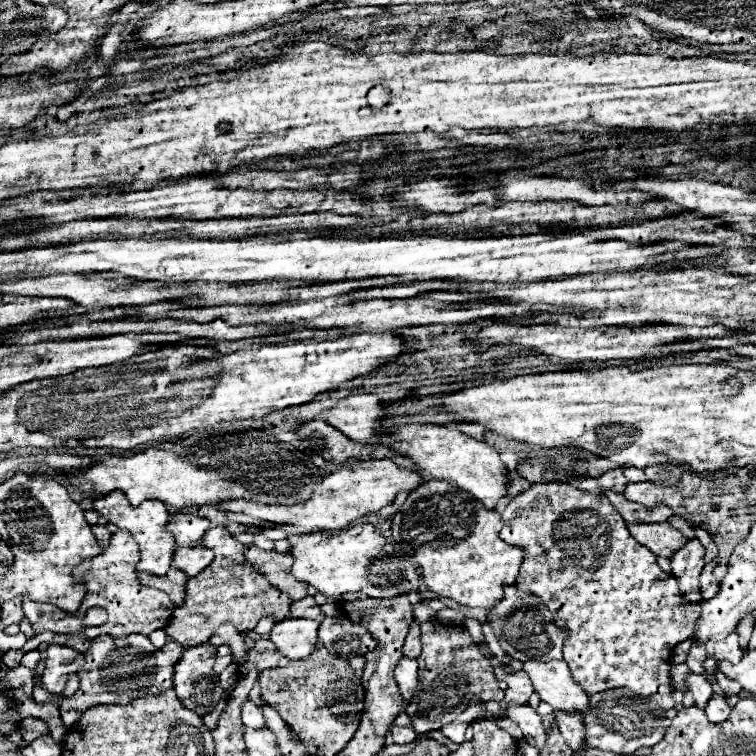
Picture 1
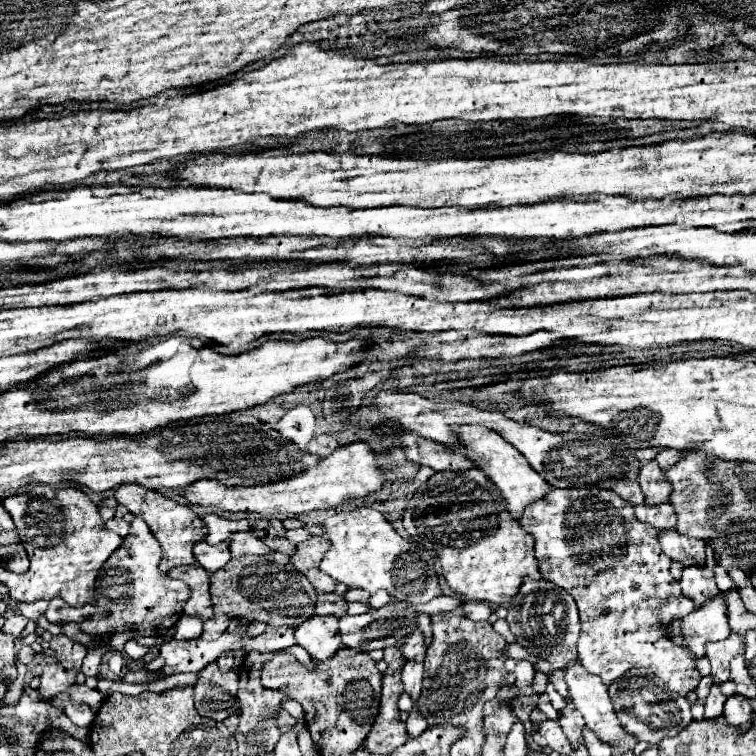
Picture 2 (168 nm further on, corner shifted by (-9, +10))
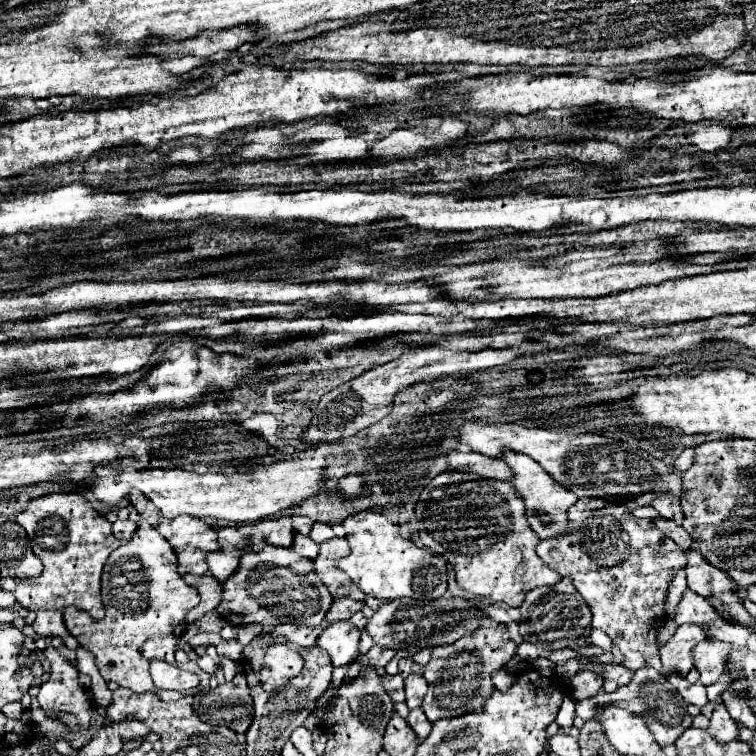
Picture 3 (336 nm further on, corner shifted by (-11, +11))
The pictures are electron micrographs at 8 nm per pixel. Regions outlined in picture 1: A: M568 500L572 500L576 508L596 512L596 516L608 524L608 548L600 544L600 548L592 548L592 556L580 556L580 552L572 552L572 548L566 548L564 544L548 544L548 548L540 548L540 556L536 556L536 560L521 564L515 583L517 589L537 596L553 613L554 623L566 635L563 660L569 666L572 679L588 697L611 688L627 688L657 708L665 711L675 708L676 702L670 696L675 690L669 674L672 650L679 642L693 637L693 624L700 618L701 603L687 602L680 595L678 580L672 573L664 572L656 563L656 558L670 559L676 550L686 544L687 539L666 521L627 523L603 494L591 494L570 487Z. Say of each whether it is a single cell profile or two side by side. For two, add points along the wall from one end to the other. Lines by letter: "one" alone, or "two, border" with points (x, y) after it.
A: two, border (627, 523), (626, 527), (629, 533), (657, 556)

